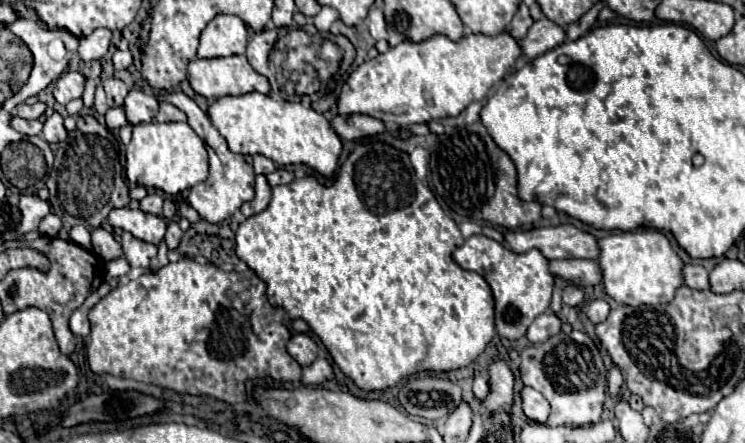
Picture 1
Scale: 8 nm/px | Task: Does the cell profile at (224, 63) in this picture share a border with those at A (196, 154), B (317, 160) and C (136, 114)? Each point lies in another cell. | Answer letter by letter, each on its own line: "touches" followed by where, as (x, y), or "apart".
A: apart
B: touches (241, 94)
C: apart

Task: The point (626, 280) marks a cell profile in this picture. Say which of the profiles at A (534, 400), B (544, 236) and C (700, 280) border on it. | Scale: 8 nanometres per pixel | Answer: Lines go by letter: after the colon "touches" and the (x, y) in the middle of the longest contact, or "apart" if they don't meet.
A: apart
B: touches (599, 249)
C: touches (683, 274)

